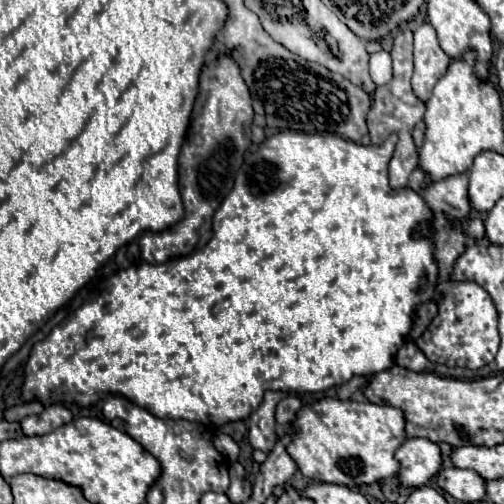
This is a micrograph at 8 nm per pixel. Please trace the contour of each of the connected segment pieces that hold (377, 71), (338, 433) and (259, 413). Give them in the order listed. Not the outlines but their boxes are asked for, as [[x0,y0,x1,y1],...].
[[369,51,393,85],[287,397,405,487],[247,391,283,453]]

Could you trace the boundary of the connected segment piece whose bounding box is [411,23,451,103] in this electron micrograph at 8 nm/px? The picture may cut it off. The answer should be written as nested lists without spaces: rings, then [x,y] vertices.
[[[423,23],[415,29],[415,71],[411,77],[413,93],[425,103],[431,97],[431,89],[447,71],[451,59],[439,45],[437,33],[429,23]]]

